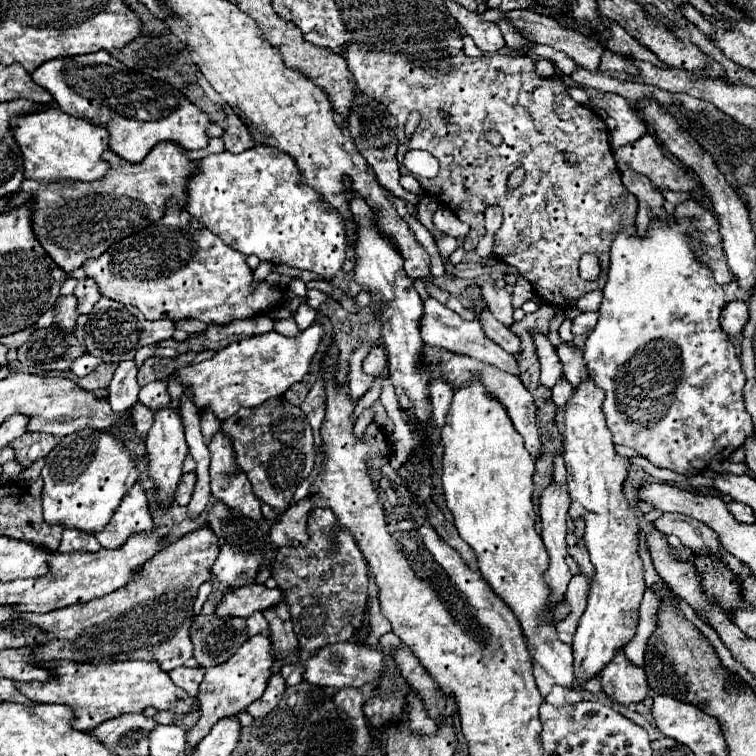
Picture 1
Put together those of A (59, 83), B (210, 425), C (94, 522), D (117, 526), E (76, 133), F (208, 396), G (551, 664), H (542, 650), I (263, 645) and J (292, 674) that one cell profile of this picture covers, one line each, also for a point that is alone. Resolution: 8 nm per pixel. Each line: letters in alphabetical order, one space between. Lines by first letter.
A
B
C
D
E
F
G H
I
J

